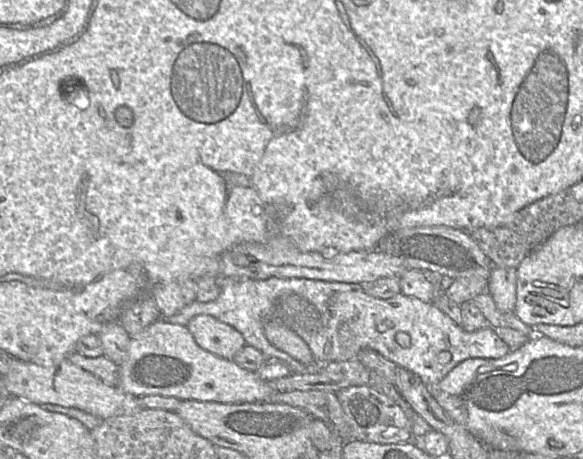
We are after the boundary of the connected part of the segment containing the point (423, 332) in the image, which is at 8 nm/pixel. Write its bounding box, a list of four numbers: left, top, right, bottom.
[166,278,511,386]

